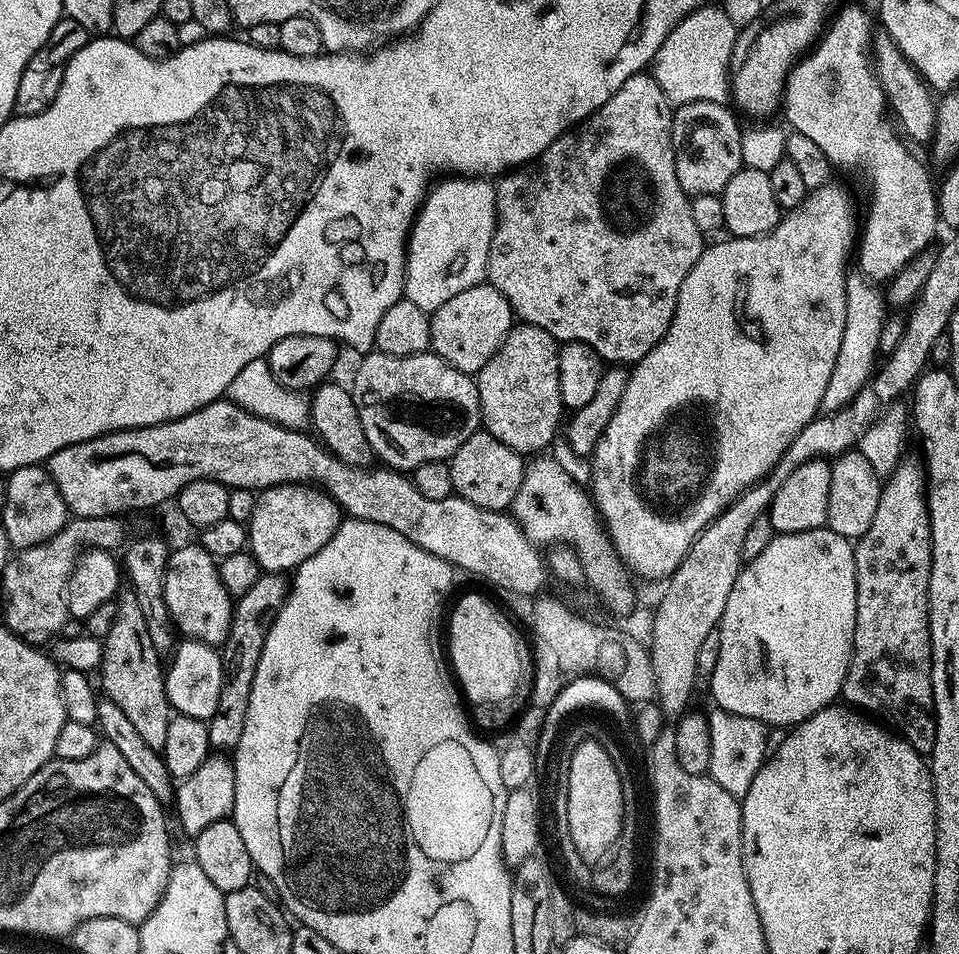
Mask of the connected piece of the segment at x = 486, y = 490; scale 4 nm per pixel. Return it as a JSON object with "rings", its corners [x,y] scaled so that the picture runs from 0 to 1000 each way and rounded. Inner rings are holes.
{"rings":[[[497,451],[490,455],[490,459],[486,459],[486,463],[482,463],[482,468],[478,468],[466,487],[474,519],[486,526],[494,526],[494,530],[503,535],[523,537],[533,534],[534,527],[538,525],[538,519],[544,509],[548,482],[543,475],[532,472],[528,463],[519,463],[515,455]]]}

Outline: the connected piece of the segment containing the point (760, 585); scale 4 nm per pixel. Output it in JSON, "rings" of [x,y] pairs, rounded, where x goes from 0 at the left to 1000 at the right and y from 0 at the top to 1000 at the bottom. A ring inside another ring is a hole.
{"rings":[[[863,552],[840,556],[832,560],[806,561],[803,572],[790,581],[790,585],[779,588],[773,594],[770,606],[765,610],[765,618],[761,618],[761,627],[757,627],[757,635],[747,653],[746,671],[749,677],[749,698],[745,716],[758,741],[770,744],[777,753],[782,753],[786,761],[790,761],[798,769],[816,769],[828,765],[836,757],[849,753],[853,744],[865,740],[880,724],[882,702],[886,698],[886,686],[891,681],[891,665],[893,664],[893,577],[889,567],[878,560],[870,560]]]}

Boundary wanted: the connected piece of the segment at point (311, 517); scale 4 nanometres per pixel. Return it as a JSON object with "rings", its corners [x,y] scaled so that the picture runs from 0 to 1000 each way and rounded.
{"rings":[[[295,507],[276,512],[267,521],[265,539],[257,550],[258,573],[272,596],[279,602],[303,601],[319,585],[332,581],[352,556],[357,534],[341,516],[330,509]]]}

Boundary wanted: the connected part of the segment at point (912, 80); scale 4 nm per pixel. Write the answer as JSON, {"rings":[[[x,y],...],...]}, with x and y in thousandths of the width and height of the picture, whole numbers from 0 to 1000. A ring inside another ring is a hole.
{"rings":[[[921,31],[914,32],[911,38],[911,65],[918,89],[922,94],[922,102],[926,105],[927,114],[932,115],[932,122],[934,117],[933,125],[936,127],[942,142],[952,152],[954,152],[953,150],[964,151],[964,153],[971,152],[972,145],[976,142],[977,106],[972,105],[973,93],[964,87],[964,81],[952,71],[948,63],[941,57],[941,52],[936,52],[936,48],[928,40],[928,36]]]}

